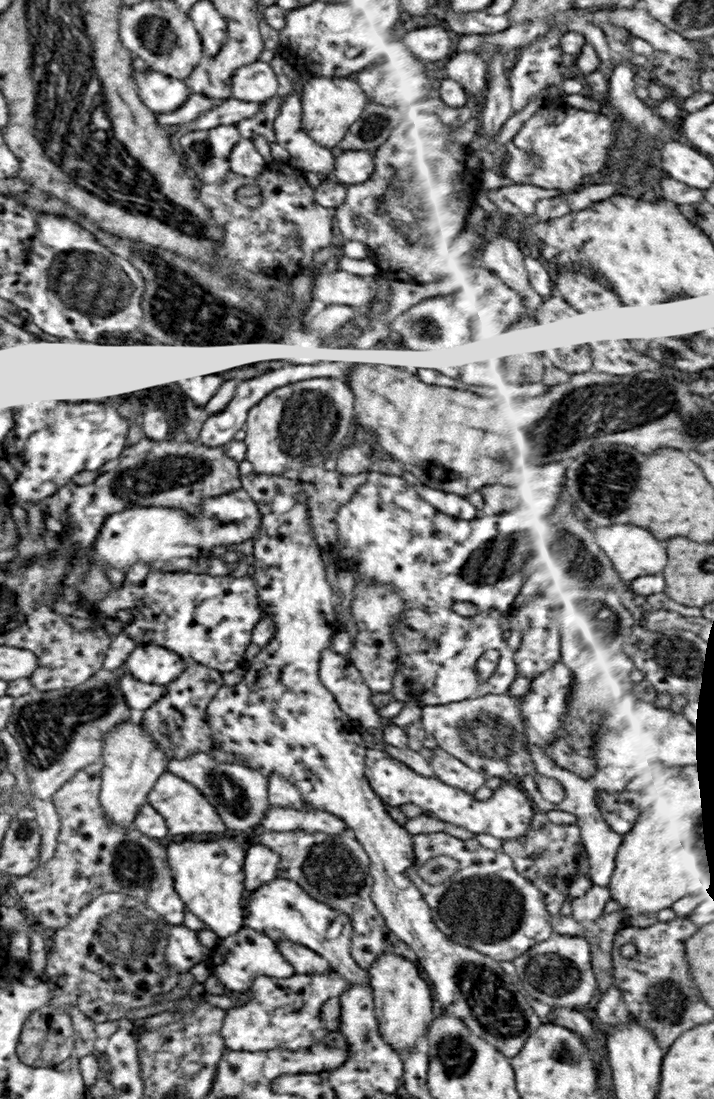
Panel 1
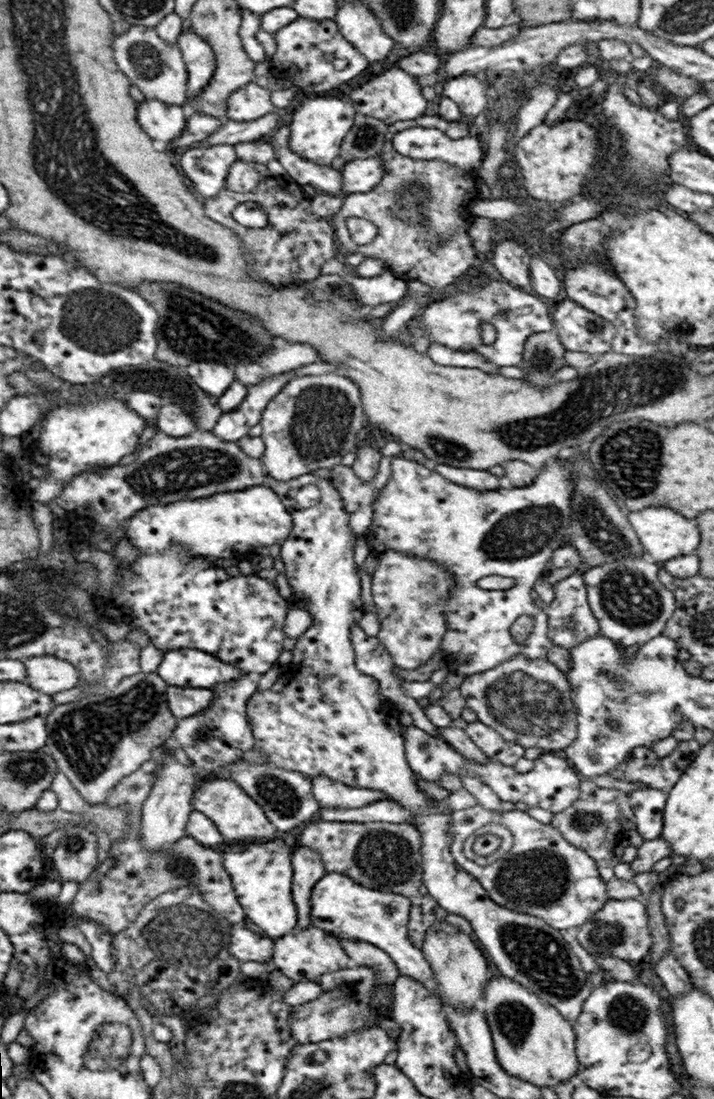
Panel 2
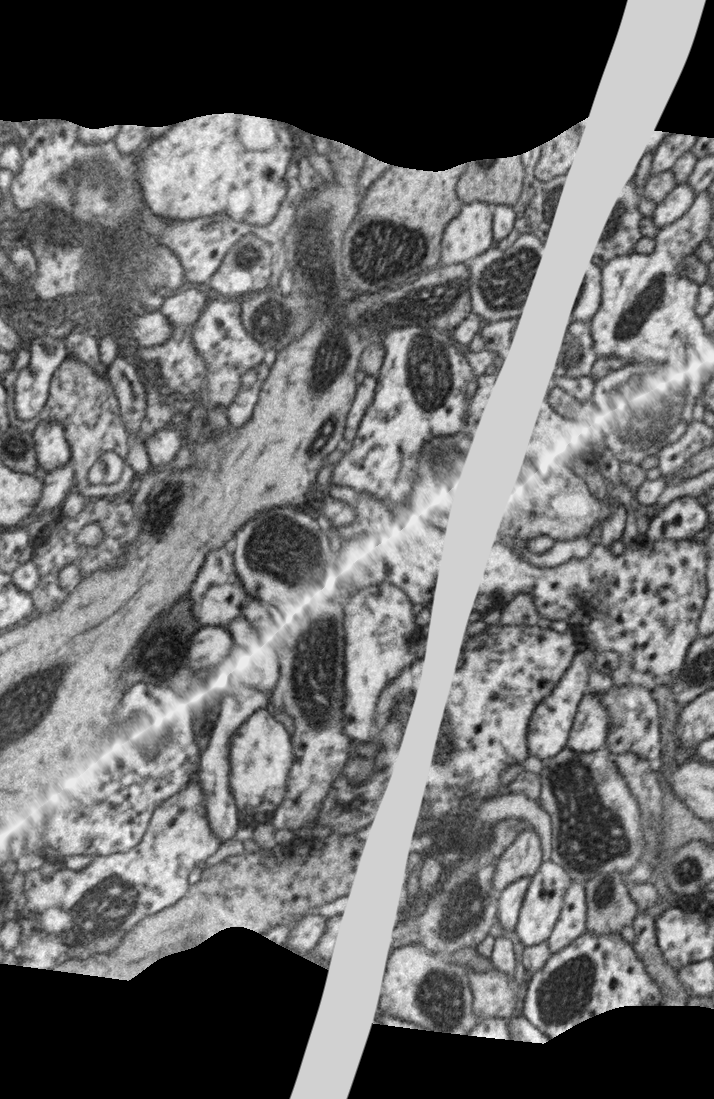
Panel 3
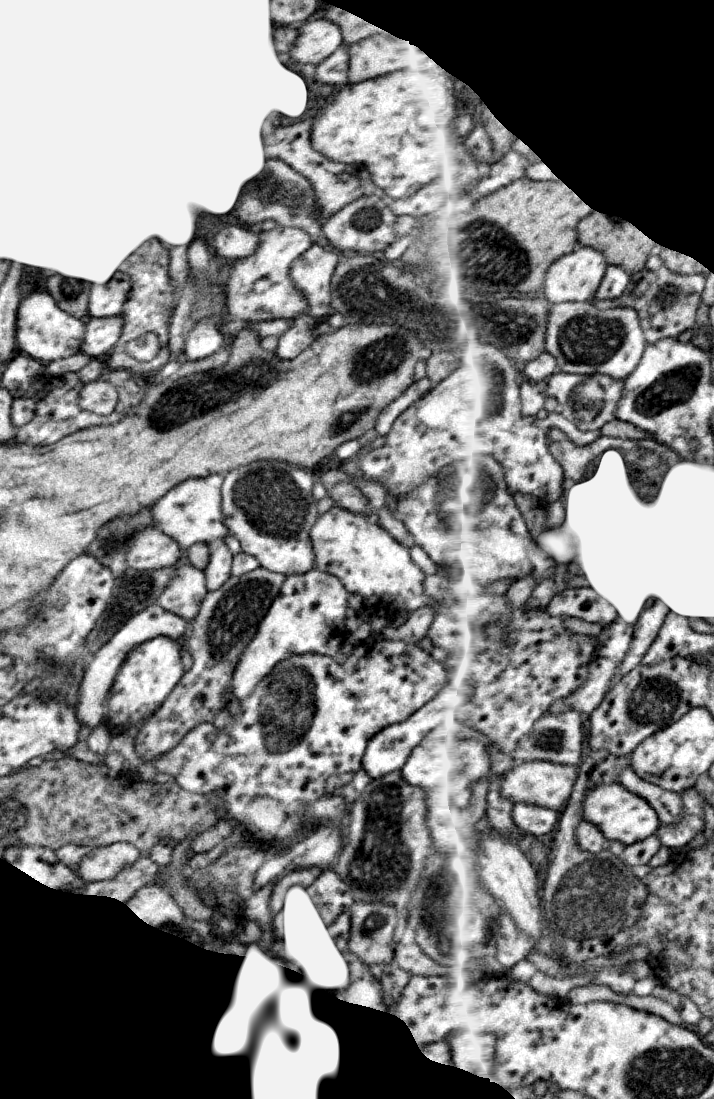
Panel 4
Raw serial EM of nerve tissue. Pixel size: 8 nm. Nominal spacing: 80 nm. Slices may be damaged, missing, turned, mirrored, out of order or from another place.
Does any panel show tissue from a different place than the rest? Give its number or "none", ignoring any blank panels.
none

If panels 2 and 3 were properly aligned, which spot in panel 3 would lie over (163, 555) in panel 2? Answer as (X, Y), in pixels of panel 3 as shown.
(395, 720)

